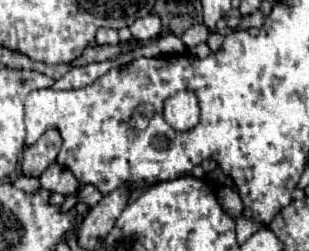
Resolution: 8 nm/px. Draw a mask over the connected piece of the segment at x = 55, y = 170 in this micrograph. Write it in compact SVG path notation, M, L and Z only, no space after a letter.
M60 163L48 165L48 169L40 175L40 185L44 189L50 189L54 193L64 193L64 195L70 195L72 191L78 189L78 181L76 177L72 177L72 171L68 171Z

